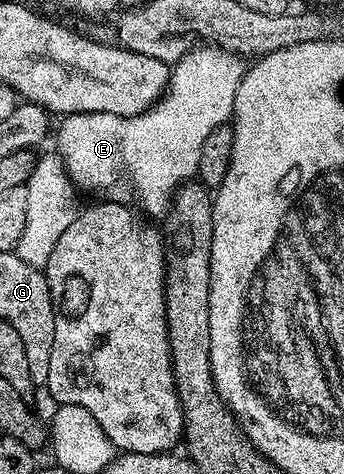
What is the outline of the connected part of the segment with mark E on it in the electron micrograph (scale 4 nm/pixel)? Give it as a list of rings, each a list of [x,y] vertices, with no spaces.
[[[198,46],[173,65],[166,95],[146,112],[63,115],[56,155],[75,189],[95,192],[95,197],[114,202],[127,184],[134,188],[139,206],[148,215],[165,217],[174,193],[198,175],[204,138],[233,117],[236,90],[246,69],[243,57],[237,54],[227,54],[214,46]]]

